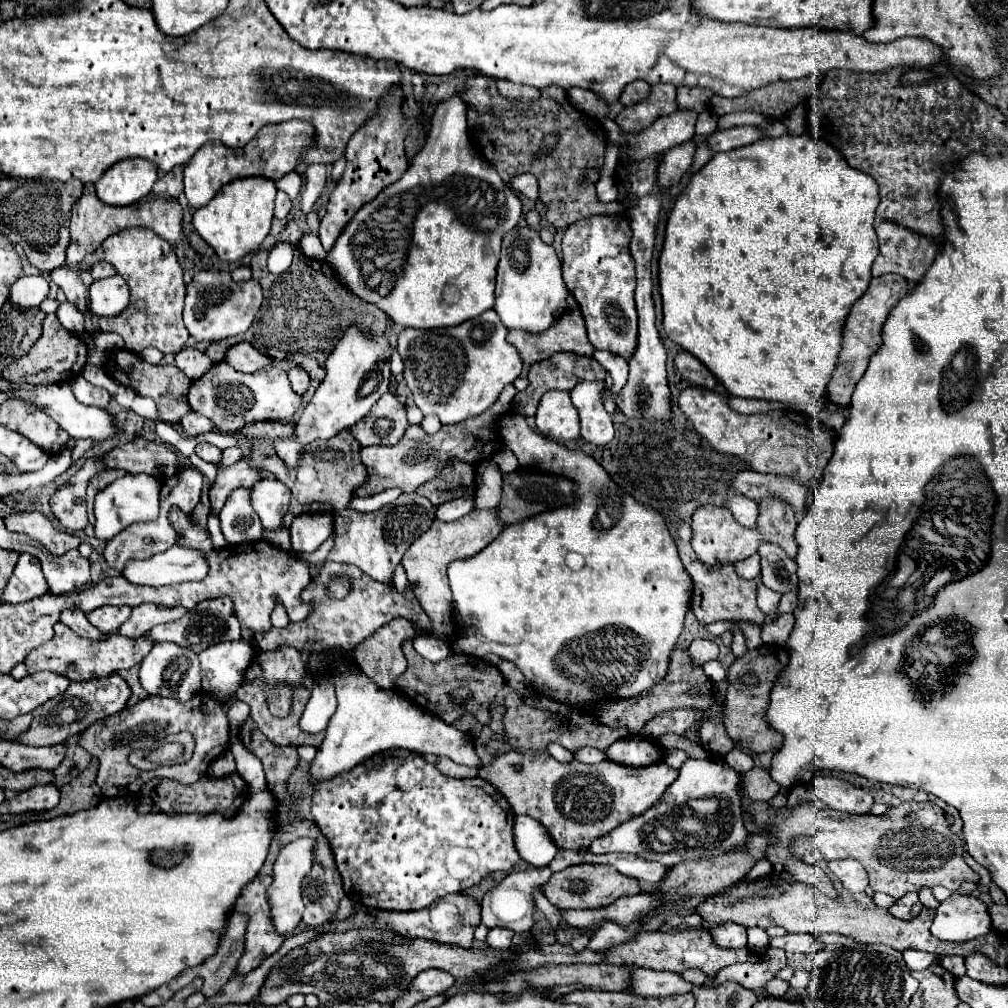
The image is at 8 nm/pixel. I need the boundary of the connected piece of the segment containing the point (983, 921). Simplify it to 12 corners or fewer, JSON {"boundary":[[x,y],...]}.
{"boundary":[[954,893],[936,909],[930,933],[970,941],[990,933],[980,899]]}

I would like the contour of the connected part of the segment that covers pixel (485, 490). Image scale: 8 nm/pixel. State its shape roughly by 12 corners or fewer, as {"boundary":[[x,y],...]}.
{"boundary":[[486,459],[476,467],[476,509],[496,507],[502,471]]}

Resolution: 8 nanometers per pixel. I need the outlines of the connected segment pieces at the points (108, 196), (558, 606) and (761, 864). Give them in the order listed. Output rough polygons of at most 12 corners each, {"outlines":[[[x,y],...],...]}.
{"outlines":[[[142,157],[118,161],[96,183],[110,205],[152,191],[158,167]],[[582,451],[580,501],[448,565],[452,649],[588,713],[666,677],[692,579]],[[758,861],[746,875],[750,881],[766,877],[772,871],[768,861]]]}

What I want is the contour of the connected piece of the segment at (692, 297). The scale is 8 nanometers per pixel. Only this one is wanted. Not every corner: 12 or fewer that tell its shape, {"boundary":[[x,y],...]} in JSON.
{"boundary":[[808,135],[716,153],[660,254],[668,339],[816,416],[879,253]]}

